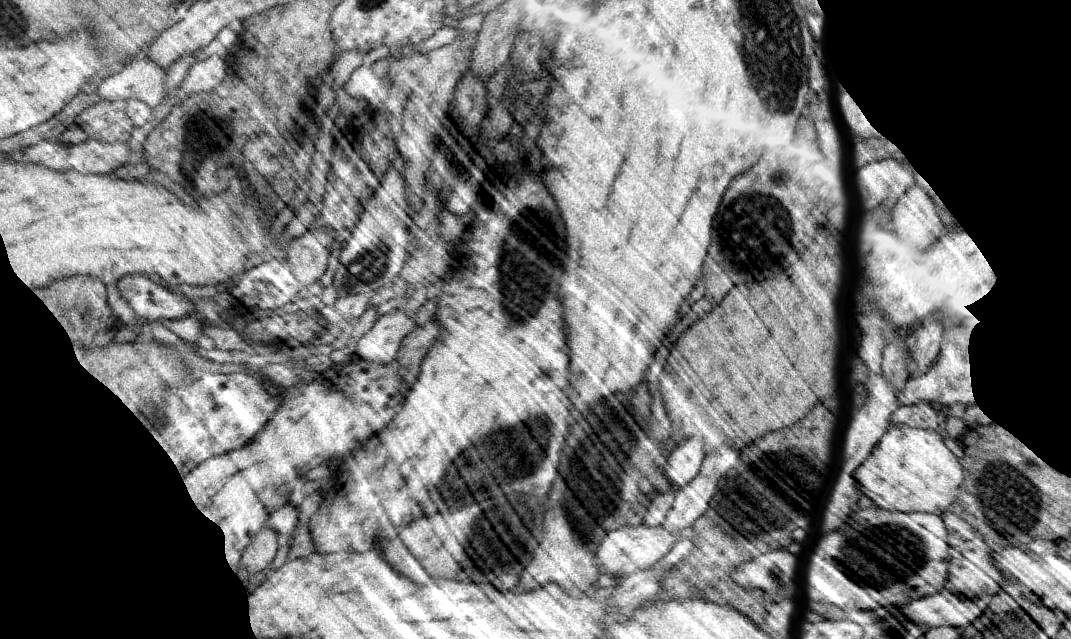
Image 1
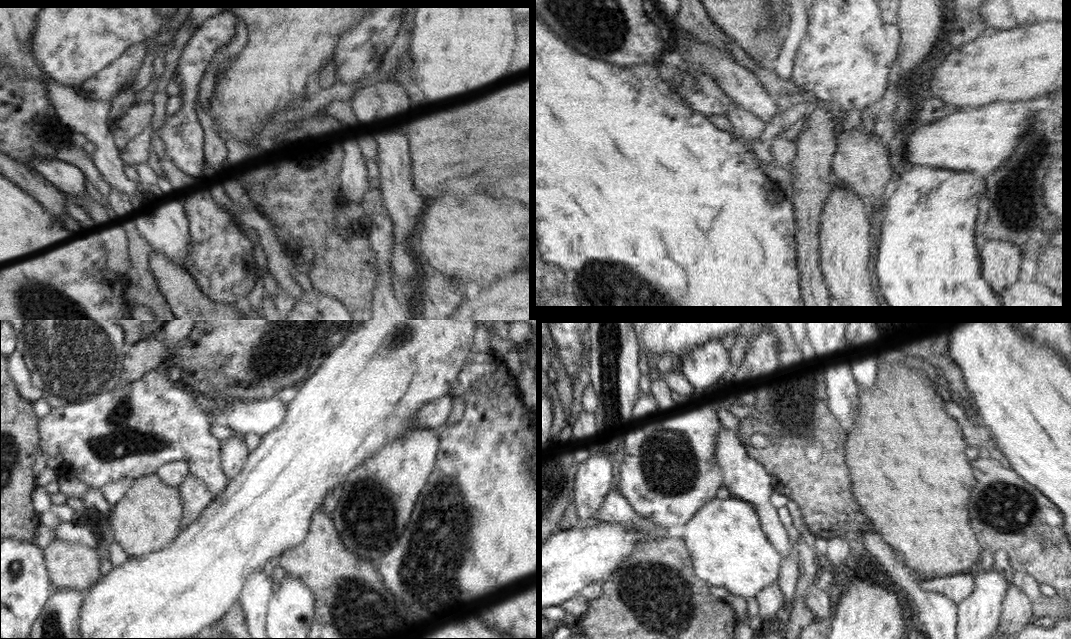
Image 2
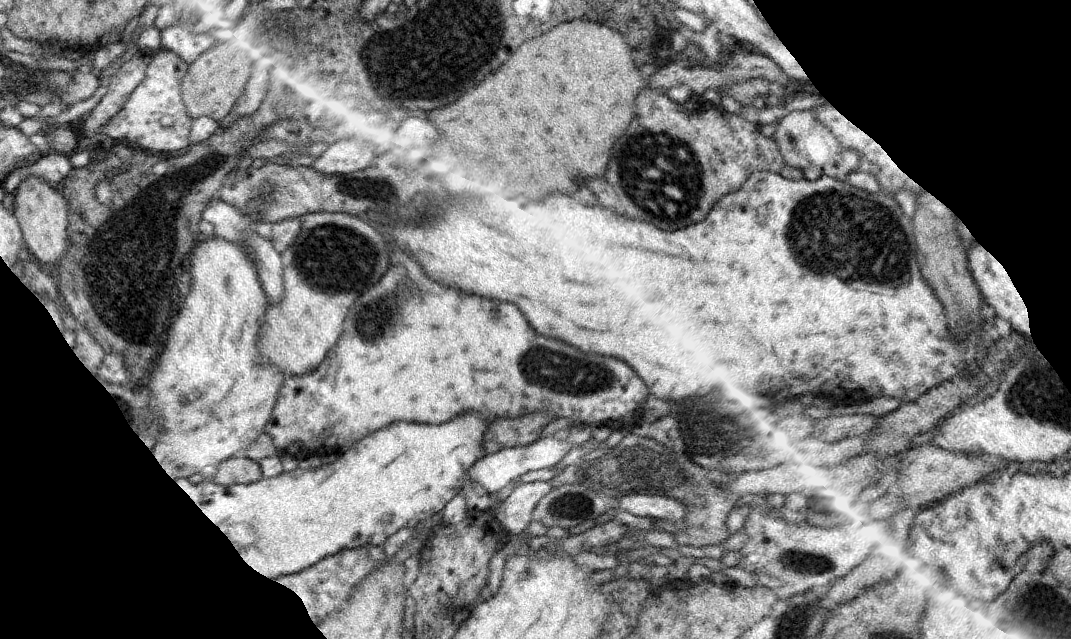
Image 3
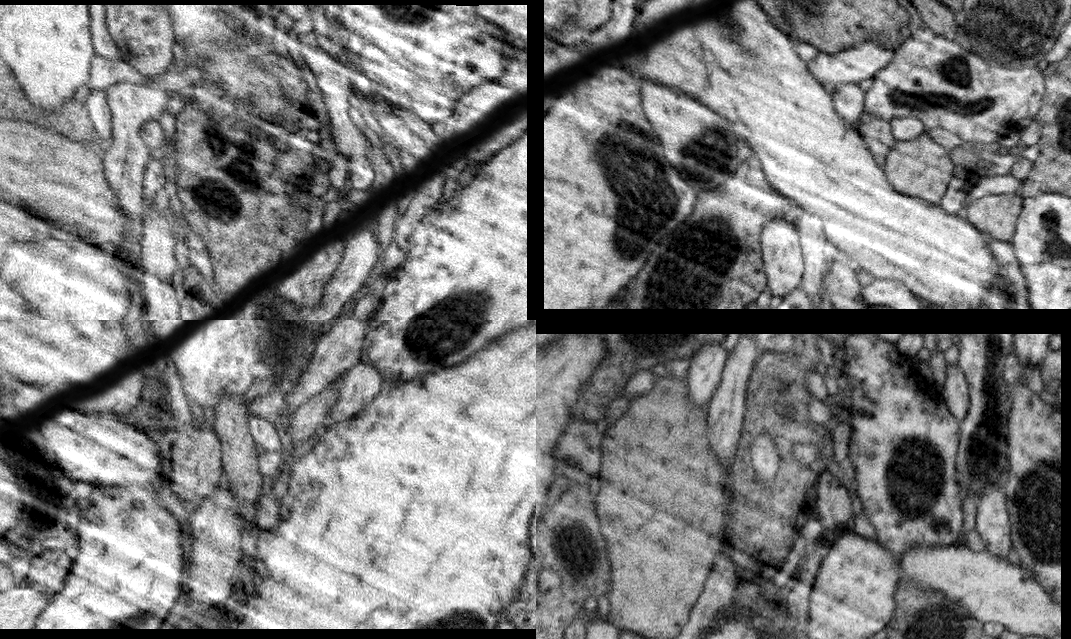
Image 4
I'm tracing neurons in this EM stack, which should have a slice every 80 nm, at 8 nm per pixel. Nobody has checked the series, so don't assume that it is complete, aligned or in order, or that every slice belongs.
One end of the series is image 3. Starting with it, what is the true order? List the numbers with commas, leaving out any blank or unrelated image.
3, 1, 2, 4

